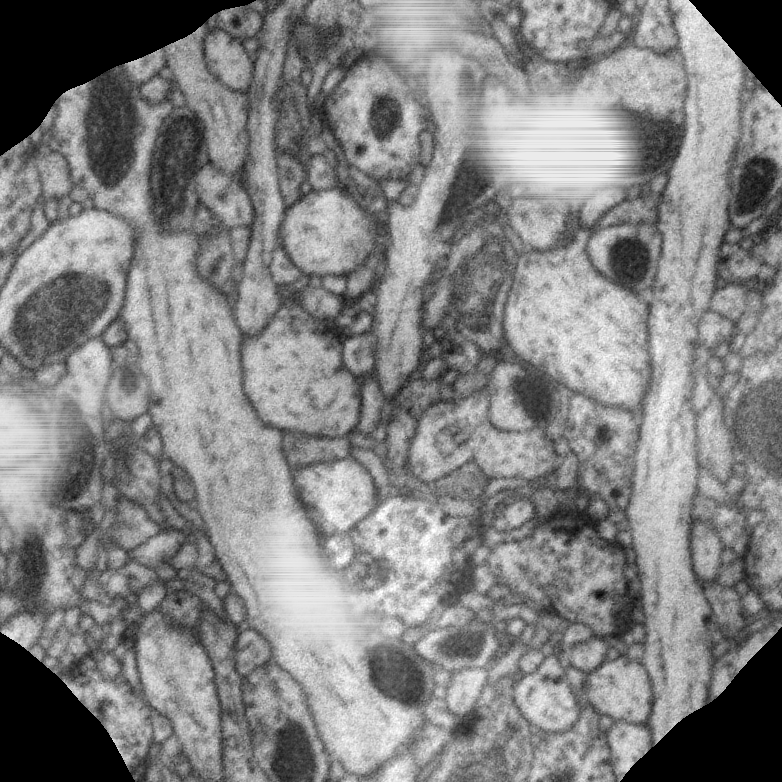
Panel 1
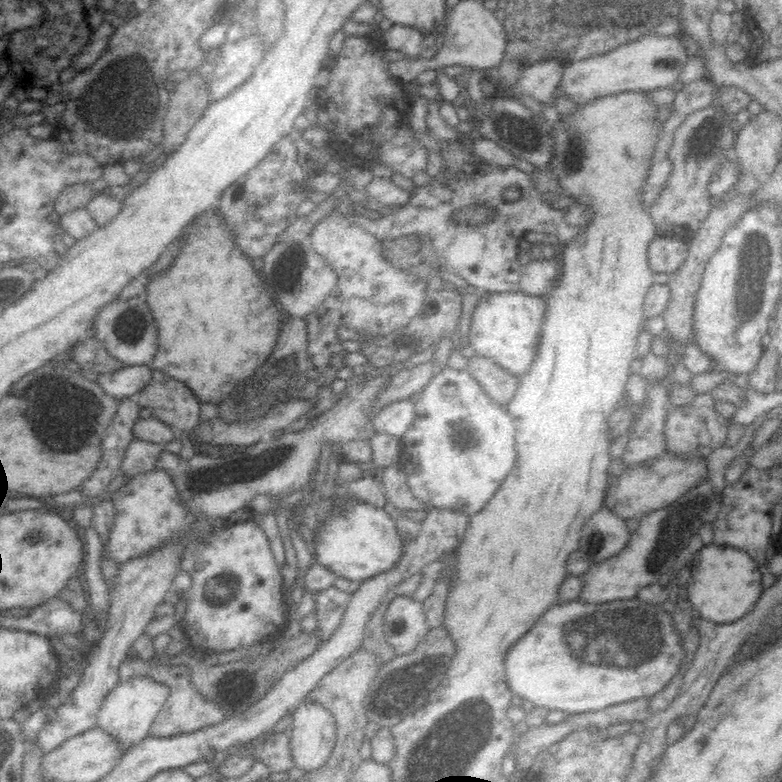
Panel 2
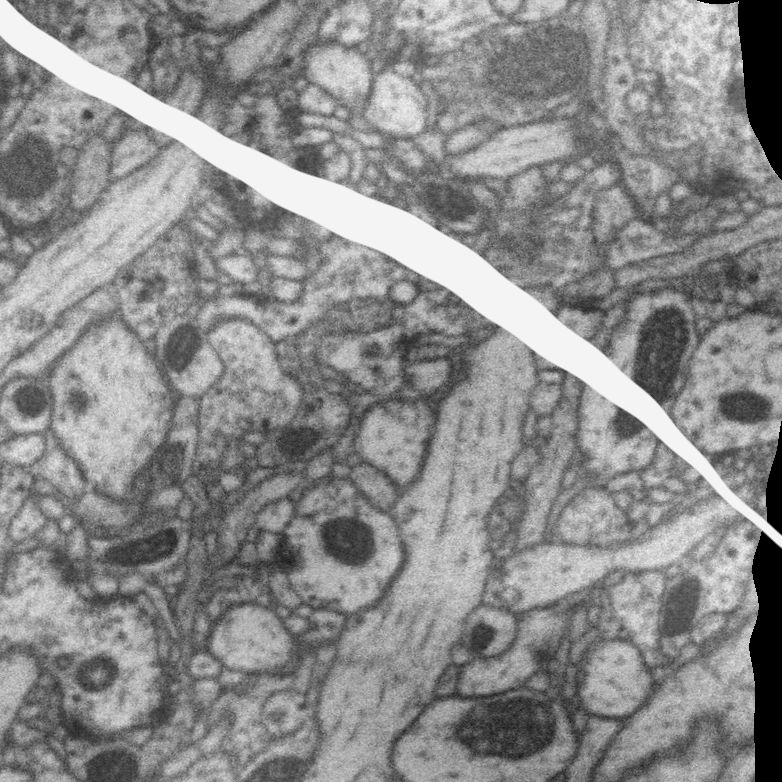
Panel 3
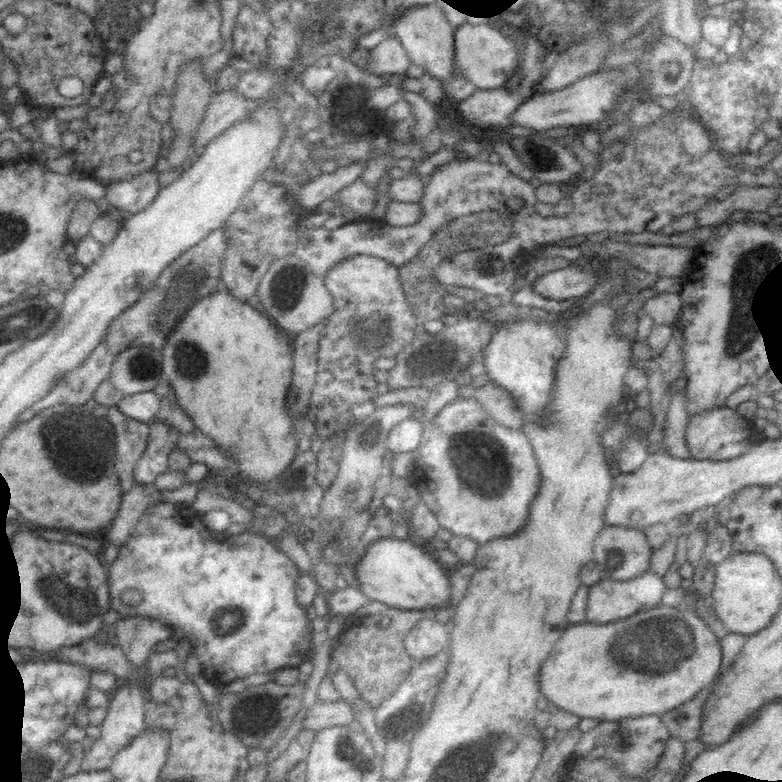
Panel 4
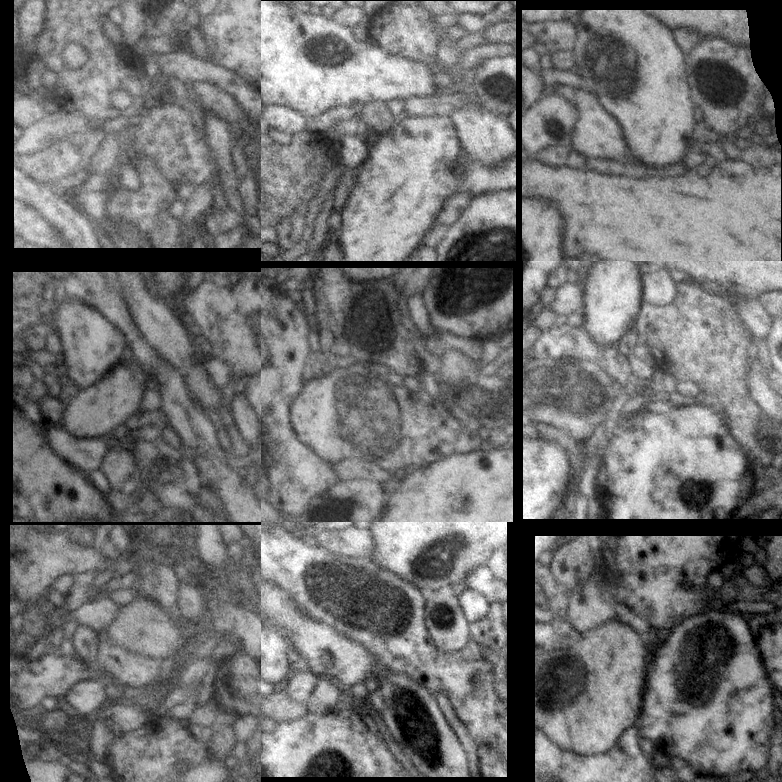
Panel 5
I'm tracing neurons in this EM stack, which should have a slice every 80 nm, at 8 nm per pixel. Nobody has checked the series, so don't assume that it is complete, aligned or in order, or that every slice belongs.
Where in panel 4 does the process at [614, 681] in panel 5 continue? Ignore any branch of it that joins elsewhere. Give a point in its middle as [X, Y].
[82, 443]

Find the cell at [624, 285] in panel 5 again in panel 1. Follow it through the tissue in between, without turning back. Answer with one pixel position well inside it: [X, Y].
[327, 231]

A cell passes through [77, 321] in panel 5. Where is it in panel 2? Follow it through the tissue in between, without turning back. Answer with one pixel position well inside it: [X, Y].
[475, 38]

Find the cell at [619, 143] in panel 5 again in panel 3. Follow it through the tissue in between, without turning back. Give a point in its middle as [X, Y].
[540, 631]

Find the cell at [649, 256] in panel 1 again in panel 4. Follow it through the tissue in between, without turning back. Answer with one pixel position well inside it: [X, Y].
[137, 369]

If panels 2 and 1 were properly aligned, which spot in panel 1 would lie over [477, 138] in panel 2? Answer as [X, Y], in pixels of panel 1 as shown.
[472, 622]

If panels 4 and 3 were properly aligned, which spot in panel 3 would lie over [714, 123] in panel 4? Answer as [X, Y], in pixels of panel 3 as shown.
[631, 191]

